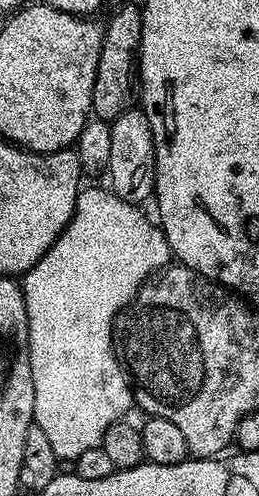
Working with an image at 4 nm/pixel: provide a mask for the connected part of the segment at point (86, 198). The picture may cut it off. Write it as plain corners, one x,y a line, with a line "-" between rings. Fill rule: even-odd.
85,185
76,198
68,227
58,240
23,275
28,317
28,355
34,380
34,425
50,439
57,459
75,460
82,452
99,447
106,428
121,421
134,406
130,379
112,344
116,315
131,302
141,286
173,261
164,231
143,214
134,202
122,200
111,189

